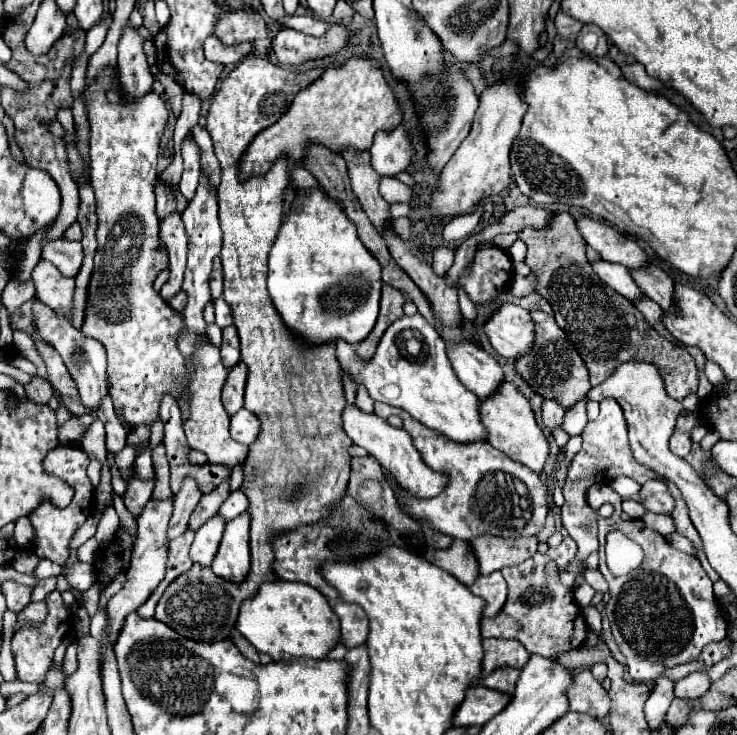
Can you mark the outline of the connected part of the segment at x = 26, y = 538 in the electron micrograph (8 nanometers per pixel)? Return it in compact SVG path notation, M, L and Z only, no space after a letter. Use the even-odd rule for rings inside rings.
M18 518L16 520L16 530L14 530L14 540L18 542L18 546L28 546L34 538L34 528L30 524L28 518Z

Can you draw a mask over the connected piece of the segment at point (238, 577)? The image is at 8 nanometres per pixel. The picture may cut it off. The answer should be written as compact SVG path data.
M240 514L226 524L224 538L212 562L212 572L228 582L242 584L250 572L250 518Z

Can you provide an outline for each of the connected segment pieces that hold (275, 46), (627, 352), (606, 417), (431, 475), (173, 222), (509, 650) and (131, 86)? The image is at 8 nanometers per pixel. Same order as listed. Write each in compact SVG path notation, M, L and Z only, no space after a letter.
M332 26L324 36L314 38L292 28L283 28L271 39L271 49L279 62L283 64L300 64L310 58L324 58L330 52L338 52L350 32L340 26Z
M556 212L548 228L526 226L518 236L528 244L526 264L536 272L536 290L550 302L558 326L574 342L580 358L586 362L592 386L606 380L624 362L648 362L658 368L670 398L682 401L686 392L698 388L694 358L678 342L662 338L646 324L630 300L606 288L606 284L594 276L584 252L586 242L568 212Z
M604 398L600 402L600 414L596 420L588 422L584 432L582 432L584 444L582 450L574 456L574 460L568 466L566 472L566 482L564 482L564 506L562 506L562 524L568 530L570 538L578 544L578 552L576 558L568 564L568 572L572 572L576 576L574 582L574 598L578 600L580 606L588 606L592 596L596 594L592 586L586 584L584 580L584 570L582 570L582 562L598 550L598 534L596 534L596 520L598 514L592 514L592 508L586 506L586 492L592 484L602 484L602 482L612 482L616 476L628 476L640 484L644 484L644 480L650 478L660 478L656 472L650 472L648 468L642 468L642 464L638 464L630 452L630 444L628 444L628 430L626 430L626 420L622 416L622 408L618 406L618 402L614 398Z
M346 404L344 412L342 412L342 422L344 422L344 430L352 438L352 442L356 446L366 448L368 454L374 456L380 462L380 466L384 470L388 470L398 480L398 484L402 488L406 488L408 492L412 492L414 496L432 498L432 496L440 494L442 488L446 486L446 478L424 464L420 452L414 448L412 436L404 428L394 428L386 420L378 418L376 414L362 412L360 408L356 408L356 404Z
M179 212L168 216L168 223L160 223L159 237L165 243L170 259L170 278L162 286L160 294L164 300L174 298L182 290L186 270L188 236Z
M484 638L484 660L482 660L482 672L478 678L474 678L472 686L478 686L482 678L486 678L490 672L494 672L500 666L510 668L522 668L528 660L528 652L518 640L500 640L500 638Z
M126 26L118 44L118 76L126 96L134 102L152 92L154 76L148 70L142 50L142 38L134 28Z

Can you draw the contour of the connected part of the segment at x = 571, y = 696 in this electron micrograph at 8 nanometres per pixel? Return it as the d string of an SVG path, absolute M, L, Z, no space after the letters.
M580 670L572 676L572 684L566 690L572 712L584 712L592 718L604 718L610 708L610 698L604 686L590 674Z

